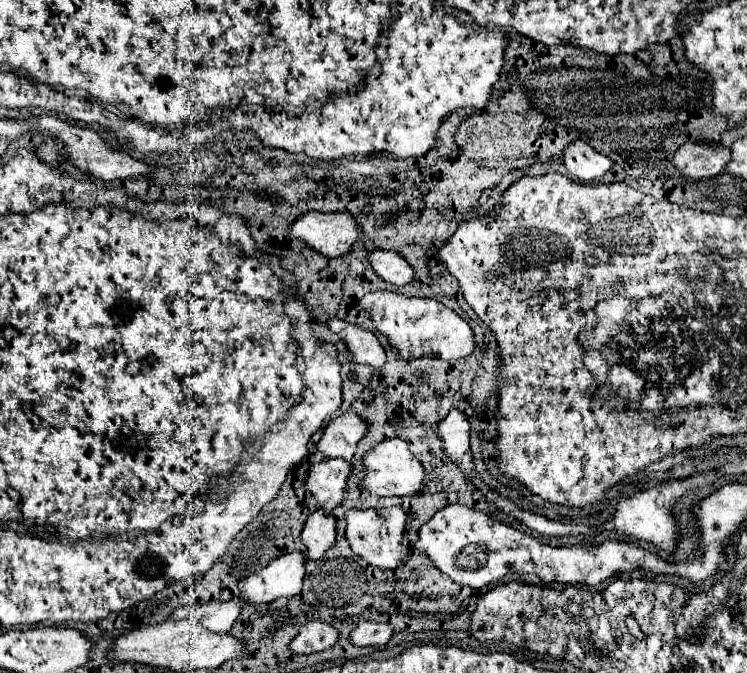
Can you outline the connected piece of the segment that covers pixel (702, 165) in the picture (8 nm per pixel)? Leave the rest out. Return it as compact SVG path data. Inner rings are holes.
M686 142L676 152L672 164L682 172L682 176L690 180L702 180L702 178L716 178L718 174L722 174L728 162L730 162L730 150L710 148L702 142L698 144Z

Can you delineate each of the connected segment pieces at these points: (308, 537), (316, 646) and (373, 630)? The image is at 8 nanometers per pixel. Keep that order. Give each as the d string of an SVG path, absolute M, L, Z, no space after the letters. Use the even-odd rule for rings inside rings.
M324 510L310 514L302 530L302 542L308 548L308 558L320 560L336 542L336 518L332 514L324 514Z
M306 622L298 636L290 642L292 652L296 654L314 654L326 648L332 648L338 642L338 630L324 622Z
M360 622L358 628L350 634L350 640L356 646L384 646L392 638L394 628L390 624L376 622Z

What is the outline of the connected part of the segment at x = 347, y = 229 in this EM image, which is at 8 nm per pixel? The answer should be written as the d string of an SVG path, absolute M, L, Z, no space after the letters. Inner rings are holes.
M306 212L290 226L290 234L308 242L326 258L344 256L362 236L350 212Z

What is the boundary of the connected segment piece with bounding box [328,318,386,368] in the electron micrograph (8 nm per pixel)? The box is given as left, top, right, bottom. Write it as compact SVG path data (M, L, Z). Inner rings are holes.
M340 318L330 320L328 326L330 326L332 332L336 332L340 338L346 340L348 350L352 352L352 360L354 362L368 364L368 366L374 366L374 368L384 366L386 352L380 346L378 338L370 330L360 328L356 324L350 324L350 322L340 320Z

